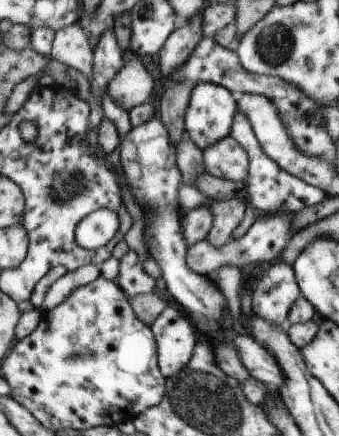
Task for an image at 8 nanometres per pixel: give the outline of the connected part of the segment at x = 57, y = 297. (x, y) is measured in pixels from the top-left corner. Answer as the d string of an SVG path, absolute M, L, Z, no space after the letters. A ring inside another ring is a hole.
M89 264L75 271L67 272L48 289L40 311L46 313L59 307L65 300L68 300L68 297L72 296L73 292L83 288L84 285L92 284L100 277L104 277L103 265Z

